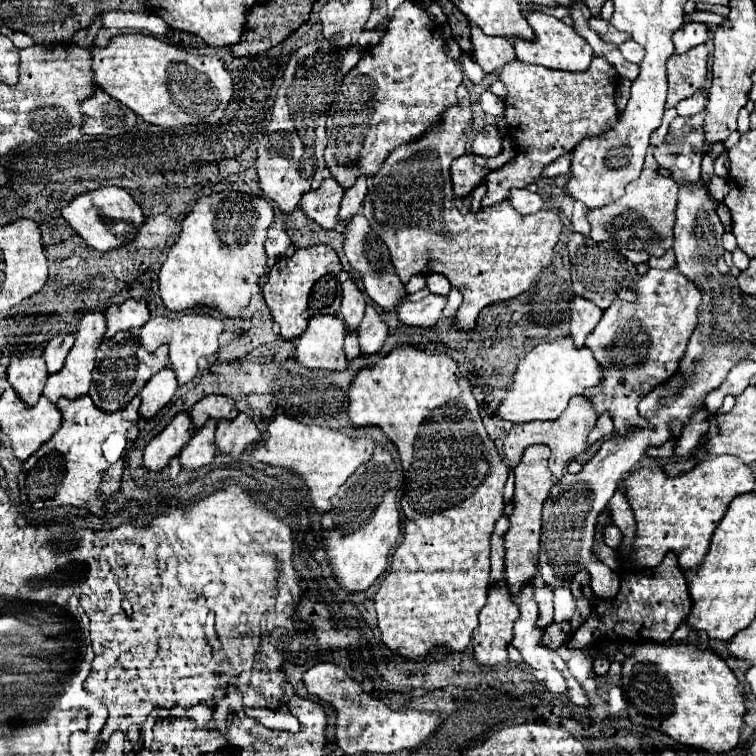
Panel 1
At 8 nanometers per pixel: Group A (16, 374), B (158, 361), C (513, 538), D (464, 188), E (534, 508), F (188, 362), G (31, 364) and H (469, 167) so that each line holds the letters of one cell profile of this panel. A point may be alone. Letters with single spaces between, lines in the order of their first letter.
A G
B
C E
D H
F

